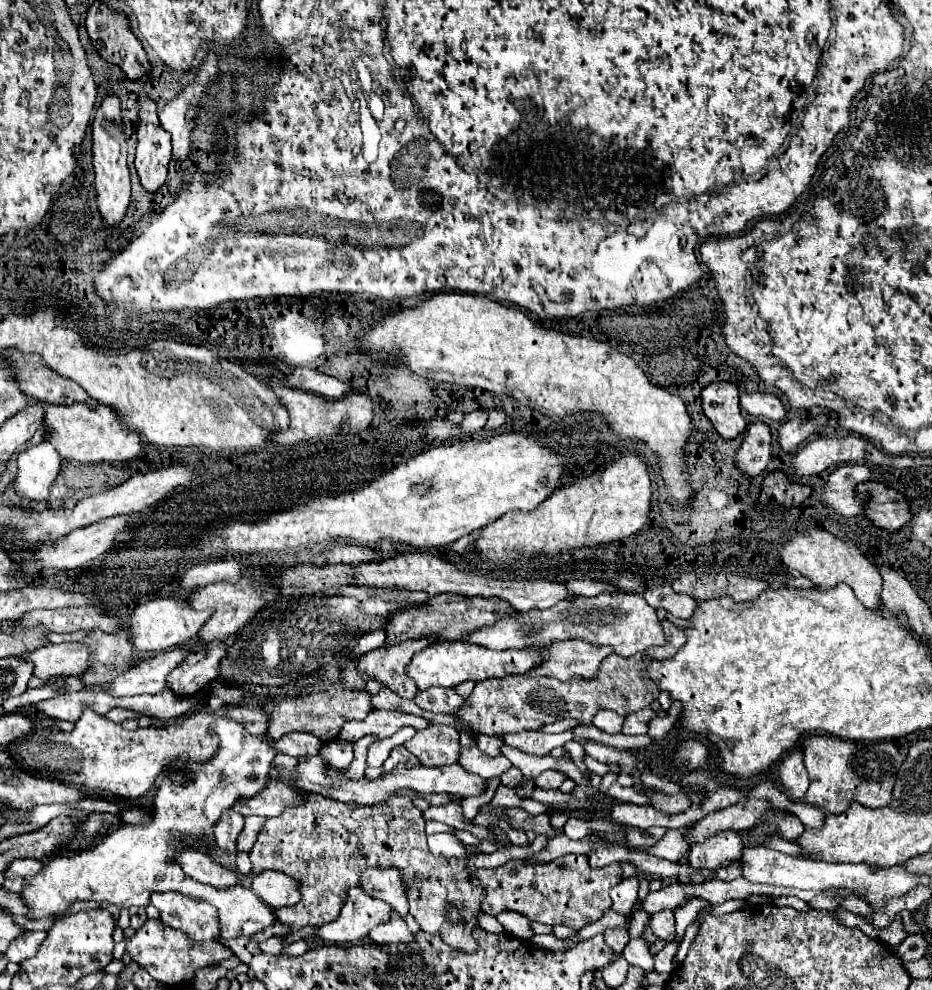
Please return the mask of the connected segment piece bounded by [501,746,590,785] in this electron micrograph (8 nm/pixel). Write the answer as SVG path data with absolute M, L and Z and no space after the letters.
M503 746L501 754L515 768L519 768L525 778L537 778L541 772L552 769L565 772L577 785L590 785L589 775L584 776L573 762L565 762L550 755L531 756L531 754L525 754L525 752L521 752L517 748L509 748L509 746Z

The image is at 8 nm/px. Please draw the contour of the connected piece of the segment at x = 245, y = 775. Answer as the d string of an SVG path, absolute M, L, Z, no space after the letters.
M223 710L223 714L217 718L213 730L221 740L219 754L203 764L187 762L183 758L177 760L177 764L185 768L195 782L189 786L177 786L165 778L157 788L157 796L153 798L153 822L141 826L123 824L121 828L107 834L95 848L73 856L51 858L43 864L37 876L25 878L23 890L19 894L23 904L29 908L29 920L61 916L77 900L97 904L109 902L119 908L131 908L147 906L153 892L181 892L217 908L223 938L251 936L275 924L275 914L255 896L253 890L209 888L207 884L185 876L177 864L169 864L169 858L175 858L179 850L187 848L185 842L171 838L171 830L179 830L203 840L205 830L215 826L225 808L233 806L239 798L253 798L267 788L267 772L277 754L273 742L261 742L243 732L241 724L229 722L227 710Z

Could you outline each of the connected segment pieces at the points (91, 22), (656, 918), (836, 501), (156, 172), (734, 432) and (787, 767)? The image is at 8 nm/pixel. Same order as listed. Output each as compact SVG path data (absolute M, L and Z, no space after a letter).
M93 2L87 12L85 28L87 28L87 34L89 34L95 50L99 52L99 56L109 64L119 66L129 80L135 82L135 80L141 80L143 76L151 76L151 64L147 60L147 54L143 50L141 42L129 30L129 22L125 16L113 12L109 6L105 6L101 2Z
M661 910L661 912L655 912L651 916L651 930L655 936L671 942L677 934L675 934L675 916L673 916L673 910Z
M845 464L835 468L823 488L821 494L821 506L831 508L843 518L855 518L863 512L863 500L867 496L861 496L855 492L855 486L859 482L867 482L871 478L871 472L863 464Z
M139 94L139 130L135 168L141 186L155 194L167 182L167 166L171 162L171 140L157 118L157 106L145 94Z
M713 382L703 388L701 408L721 438L733 440L745 430L745 420L739 412L739 390L735 384Z
M799 750L789 752L779 766L779 776L781 784L789 796L789 800L801 800L809 788L809 778L807 770L803 766L803 754Z

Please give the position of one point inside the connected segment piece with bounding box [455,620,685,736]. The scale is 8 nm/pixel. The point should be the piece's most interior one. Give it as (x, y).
(497, 706)

